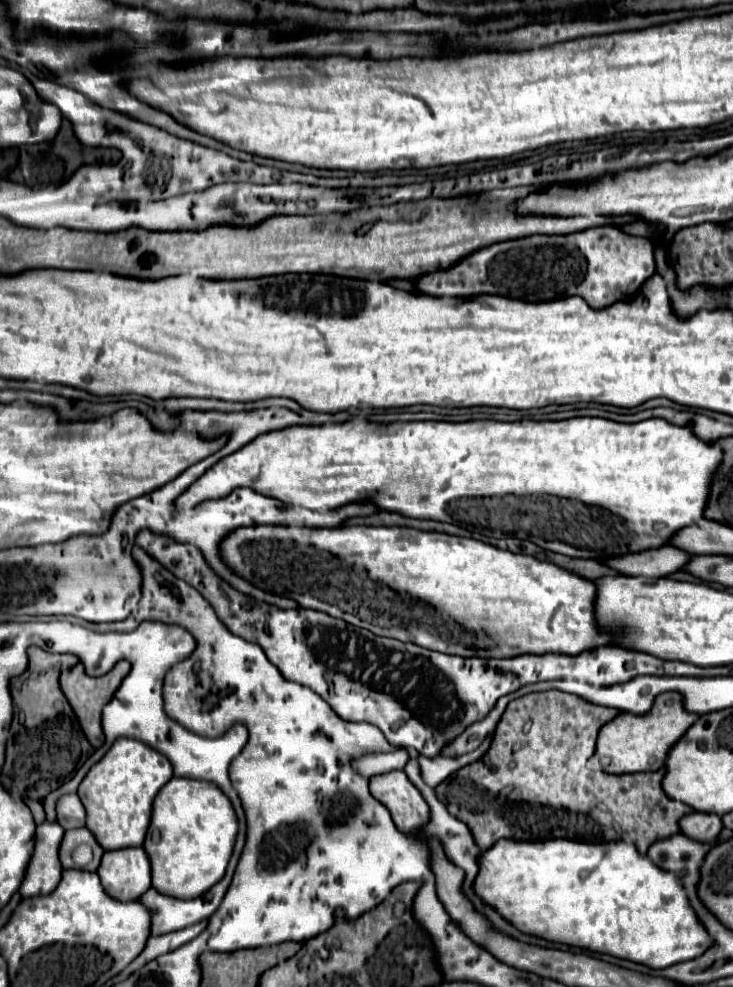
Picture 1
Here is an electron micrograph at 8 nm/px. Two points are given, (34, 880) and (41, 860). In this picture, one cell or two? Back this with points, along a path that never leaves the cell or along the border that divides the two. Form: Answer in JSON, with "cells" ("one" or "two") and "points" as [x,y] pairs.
{"cells":"one","points":[[33,869]]}

